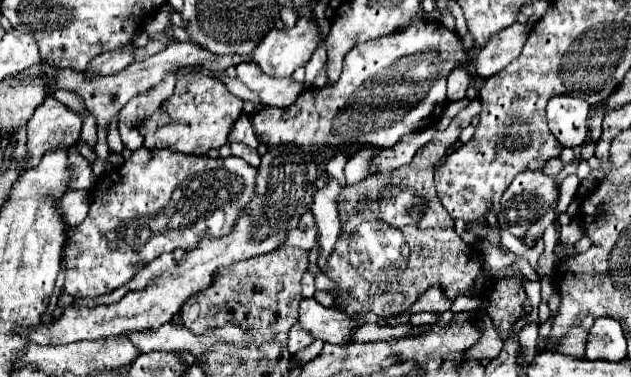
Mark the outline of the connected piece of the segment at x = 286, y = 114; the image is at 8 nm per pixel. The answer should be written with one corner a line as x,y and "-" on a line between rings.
417,22
389,34
385,38
375,38
365,44
357,44
343,60
343,74
339,82
323,88
307,88
289,108
271,108
265,106
251,116
253,130
257,138
273,148
283,144
297,144
303,148
325,144
325,146
381,146
389,148
405,134
415,130
425,130
437,124
443,116
447,98
445,98
445,82
447,74
457,66
467,66
471,54
463,52
461,38
449,32
441,22

